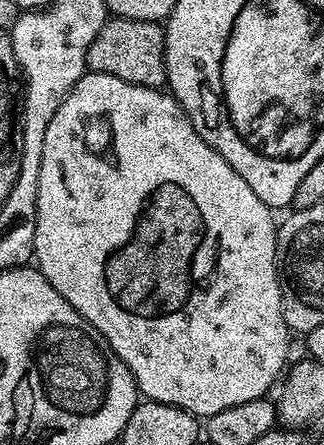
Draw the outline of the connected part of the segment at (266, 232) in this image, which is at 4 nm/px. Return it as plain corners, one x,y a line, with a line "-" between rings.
88,71
76,83
76,87
72,87
72,91
66,96
64,103
60,103
56,115
52,115
52,123
48,123
48,132
44,135
44,159
40,159
40,191
36,203
36,239
34,240
33,260
36,262
38,270
44,275
44,279
48,279
48,283
52,283
52,287
56,287
58,294
84,320
92,323
92,327
96,327
96,331
100,331
100,335
104,335
104,339
110,344
112,351
116,351
116,355
126,364
128,371
132,371
134,381
138,385
138,392
145,400
171,405
177,409
188,411
193,417
205,419
216,415
216,411
228,411
228,407
236,407
240,403
252,403
256,399
266,397
269,394
269,389
274,384
276,384
275,386
279,384
284,370
287,368
292,331
286,325
282,314
282,283
278,279
278,230
273,216
275,217
275,214
270,206
265,205
260,199
256,199
256,191
252,191
252,187
248,187
248,183
244,183
244,179
240,179
240,175
236,175
236,171
232,171
232,167
228,167
225,159
216,151
212,151
212,147
208,147
208,143
204,143
204,139
200,139
200,135
196,135
196,127
192,127
188,115
184,115
180,103
175,97
171,97
169,92
162,89
149,89
143,85
124,83
124,79
116,79
116,75

